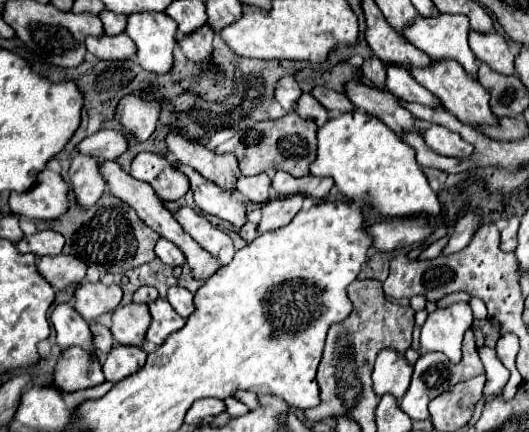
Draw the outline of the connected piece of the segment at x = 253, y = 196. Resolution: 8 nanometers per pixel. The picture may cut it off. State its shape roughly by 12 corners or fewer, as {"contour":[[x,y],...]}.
{"contour":[[268,174],[240,176],[236,190],[250,202],[262,204],[270,198]]}

